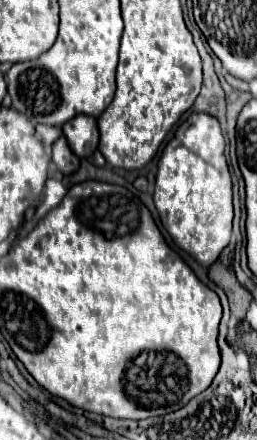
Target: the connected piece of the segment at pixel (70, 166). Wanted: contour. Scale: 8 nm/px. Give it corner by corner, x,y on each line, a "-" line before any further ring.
62,135
54,145
52,145
52,163
62,171
62,173
74,173
80,165
80,159
70,151
66,137

